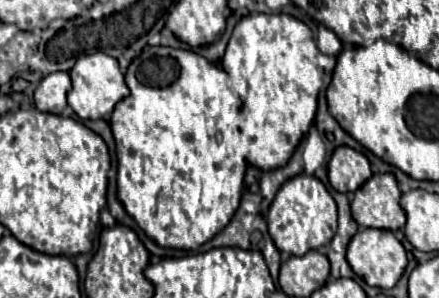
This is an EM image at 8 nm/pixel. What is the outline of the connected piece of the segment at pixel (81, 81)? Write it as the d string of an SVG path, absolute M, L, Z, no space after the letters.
M104 52L80 56L76 60L74 68L70 70L70 78L72 78L72 92L68 94L68 104L82 120L98 120L98 118L110 116L116 102L120 102L122 98L126 98L130 94L116 58L112 58Z

